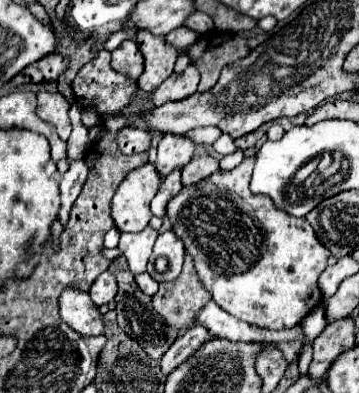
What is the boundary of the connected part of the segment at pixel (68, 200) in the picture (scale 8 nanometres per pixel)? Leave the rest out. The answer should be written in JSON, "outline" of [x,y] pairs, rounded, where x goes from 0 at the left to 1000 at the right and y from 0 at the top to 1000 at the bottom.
{"outline":[[[217,405],[217,410],[195,410],[195,430],[178,440],[173,461],[167,461],[167,491],[173,491],[173,527],[167,527],[167,567],[173,578],[184,578],[189,567],[189,552],[195,552],[195,532],[212,511],[212,501],[223,496],[223,481],[234,471],[245,450],[245,430],[240,430],[240,415],[234,405]]]}

